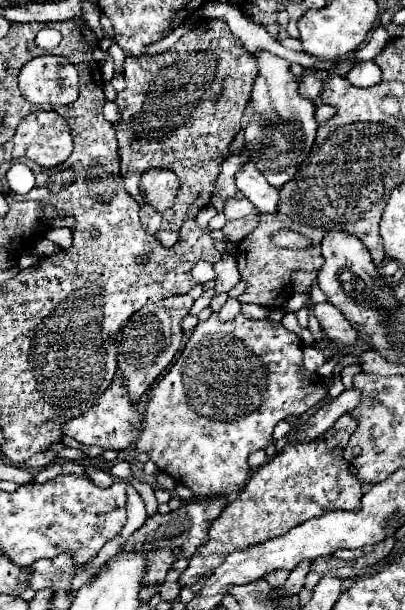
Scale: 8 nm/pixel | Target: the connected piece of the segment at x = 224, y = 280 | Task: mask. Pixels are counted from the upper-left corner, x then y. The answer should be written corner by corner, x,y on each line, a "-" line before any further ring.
224,254
220,262
214,264
214,270
216,270
216,292
230,292
236,282
240,280
240,274
238,274
238,266
236,266
236,258
230,256
230,254

